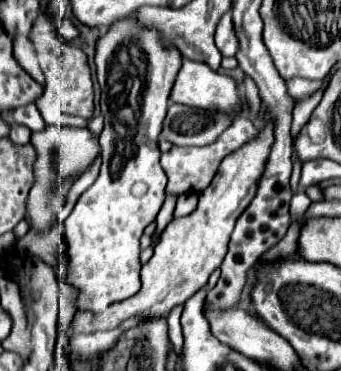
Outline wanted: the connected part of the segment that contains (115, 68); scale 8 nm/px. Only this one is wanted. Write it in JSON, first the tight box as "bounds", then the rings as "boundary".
{"bounds":[58,19,182,311],"boundary":[[[120,19],[116,23],[112,23],[108,27],[108,31],[98,39],[98,45],[96,45],[96,73],[98,73],[98,83],[100,83],[100,89],[102,89],[102,97],[100,97],[100,107],[102,107],[102,115],[104,115],[104,129],[100,133],[100,147],[102,147],[102,167],[100,167],[100,175],[98,179],[80,195],[78,203],[74,205],[70,217],[64,221],[64,229],[62,229],[62,237],[66,241],[66,261],[68,261],[68,273],[66,275],[60,275],[58,279],[62,283],[68,283],[70,287],[76,289],[76,299],[74,299],[74,307],[76,311],[88,307],[88,309],[100,309],[104,305],[110,305],[110,303],[116,303],[116,301],[122,301],[122,299],[128,299],[132,297],[138,289],[140,289],[140,261],[138,261],[138,255],[140,255],[140,237],[146,229],[146,225],[150,225],[162,203],[164,203],[164,197],[166,197],[166,175],[160,167],[160,149],[158,149],[158,137],[160,137],[160,131],[162,131],[162,121],[166,117],[166,109],[168,109],[168,95],[170,95],[170,89],[172,89],[172,79],[176,75],[176,71],[180,69],[180,61],[182,61],[182,55],[176,51],[176,49],[164,49],[162,43],[160,43],[160,37],[156,35],[156,31],[148,31],[146,27],[142,27],[140,23],[136,23],[134,19]]]}

